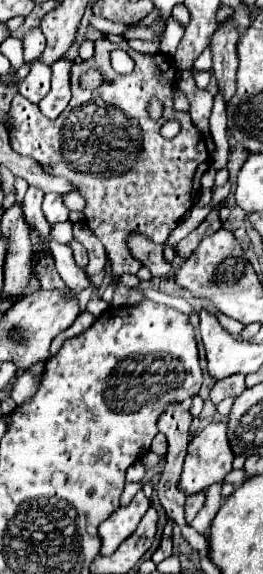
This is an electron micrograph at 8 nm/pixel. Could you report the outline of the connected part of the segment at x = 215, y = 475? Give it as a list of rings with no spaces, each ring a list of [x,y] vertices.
[[[210,422],[190,444],[188,454],[184,460],[184,470],[180,478],[180,488],[186,494],[194,494],[200,490],[206,490],[214,482],[222,482],[224,476],[232,470],[234,452],[230,452],[230,442],[226,436],[226,422]]]

